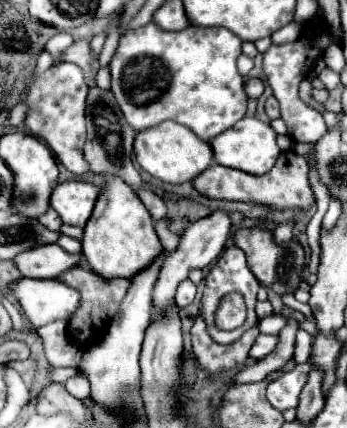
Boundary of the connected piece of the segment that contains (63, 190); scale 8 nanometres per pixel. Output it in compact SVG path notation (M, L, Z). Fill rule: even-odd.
M72 180L62 182L52 190L50 206L58 212L64 224L82 228L92 214L96 198L98 198L98 186L84 180Z

